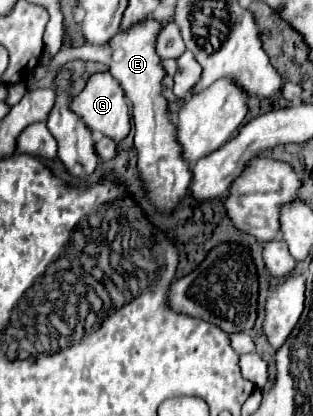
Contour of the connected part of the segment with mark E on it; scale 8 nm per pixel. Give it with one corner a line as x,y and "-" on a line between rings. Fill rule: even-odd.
147,16
139,24
133,24
129,30
119,30
113,40
103,46
83,44
79,47
62,48
51,62
50,71
57,71
72,60
93,60
109,66
109,72
119,80
127,98
133,106
135,122
135,148
139,154
139,172
145,182
147,196
157,204
163,214
171,214
179,200
189,190
191,166
183,158
181,146
177,144
177,124
169,114
169,102
163,96
163,78
167,76
161,66
161,56
157,54
157,38
163,30
165,20

